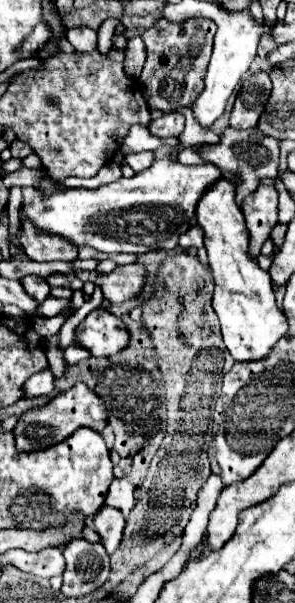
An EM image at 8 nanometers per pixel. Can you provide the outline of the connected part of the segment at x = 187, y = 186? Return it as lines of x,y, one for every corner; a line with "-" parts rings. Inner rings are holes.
155,160
147,170
133,178
121,178
97,190
69,188
65,192
55,192
49,200
41,200
41,194
35,188
23,188
25,204
21,206
21,212
33,218
33,224
45,228
45,232
69,236
77,246
89,244
107,254
145,254
159,248
173,250
179,236
189,230
197,202
221,178
227,178
233,184
241,182
235,172
223,172
213,164
185,166
181,162

